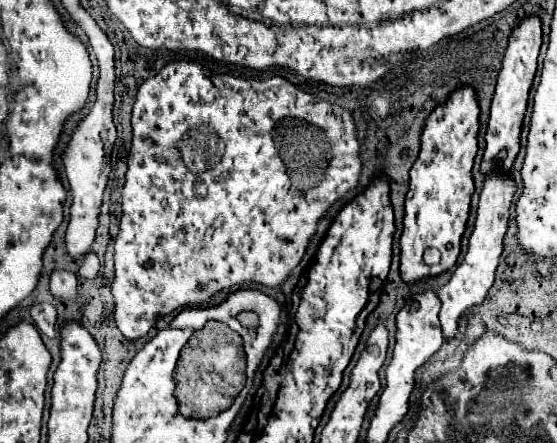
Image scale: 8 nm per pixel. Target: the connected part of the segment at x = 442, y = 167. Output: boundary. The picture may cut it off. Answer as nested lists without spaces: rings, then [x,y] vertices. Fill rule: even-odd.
[[[471,86],[455,90],[449,100],[427,118],[421,152],[411,168],[411,184],[405,200],[405,218],[401,234],[401,278],[407,284],[435,278],[455,266],[461,246],[461,236],[469,218],[469,204],[473,196],[473,158],[477,154],[479,132],[479,104]],[[437,248],[441,262],[429,266],[423,262],[423,252]]]

